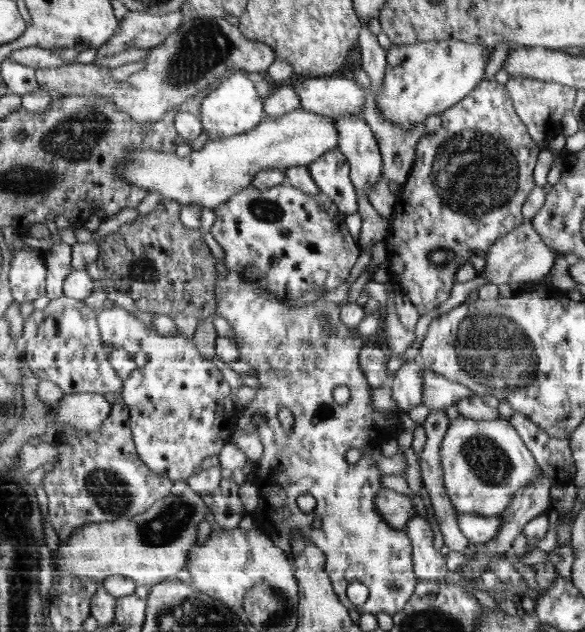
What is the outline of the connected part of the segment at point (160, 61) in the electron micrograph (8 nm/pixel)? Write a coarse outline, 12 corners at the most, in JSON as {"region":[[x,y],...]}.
{"region":[[186,18],[116,82],[110,68],[38,70],[50,96],[114,96],[136,124],[278,54],[226,18]]}

